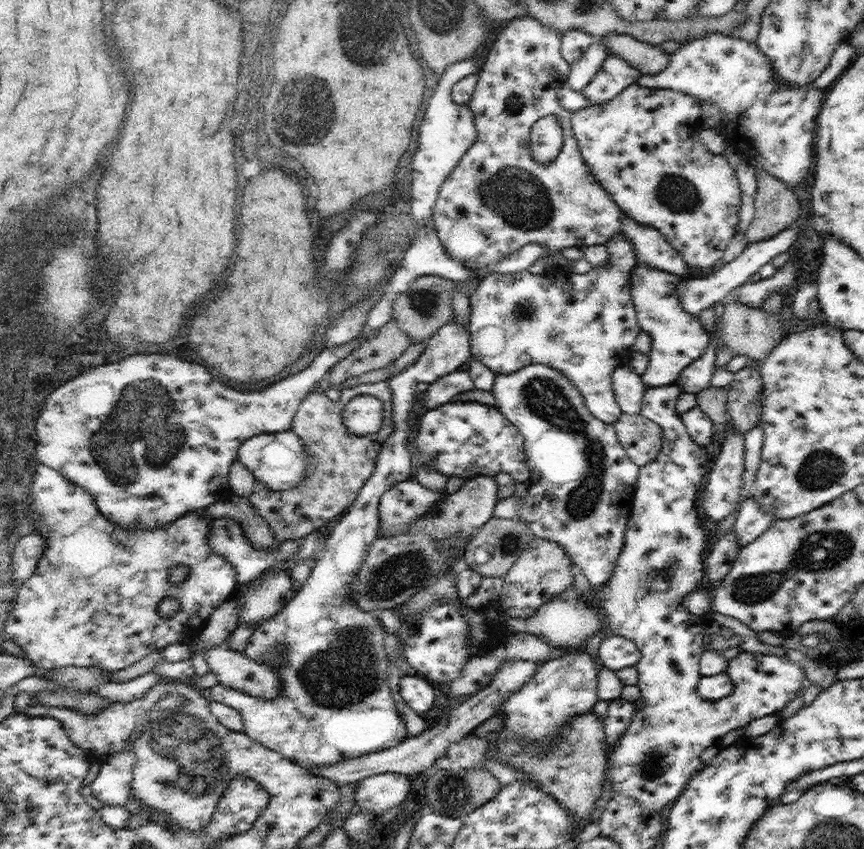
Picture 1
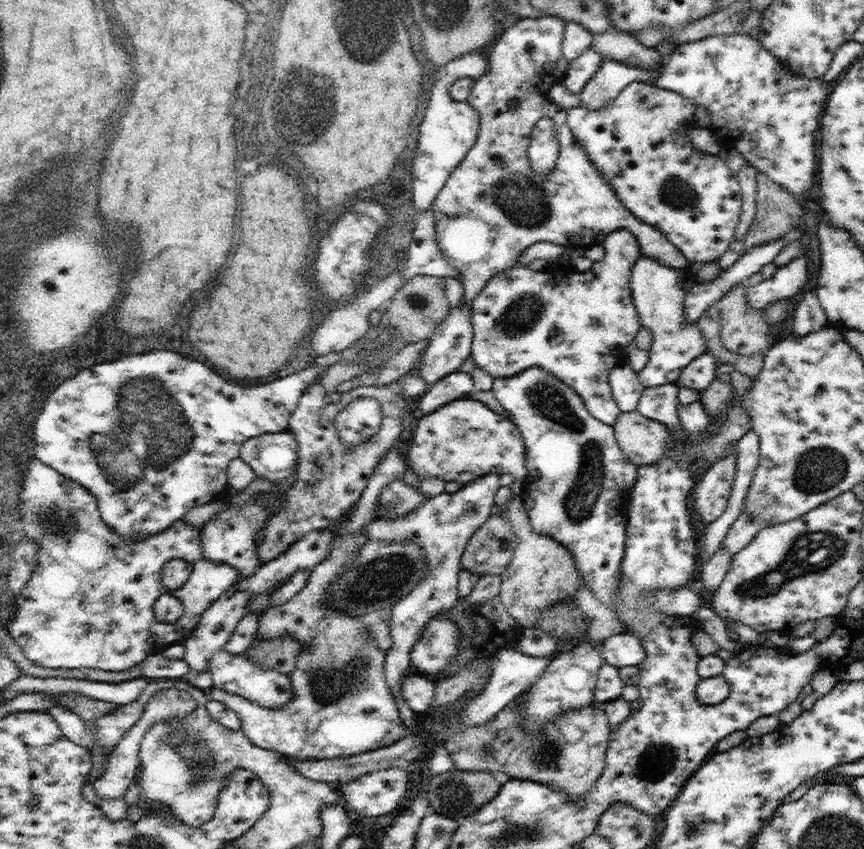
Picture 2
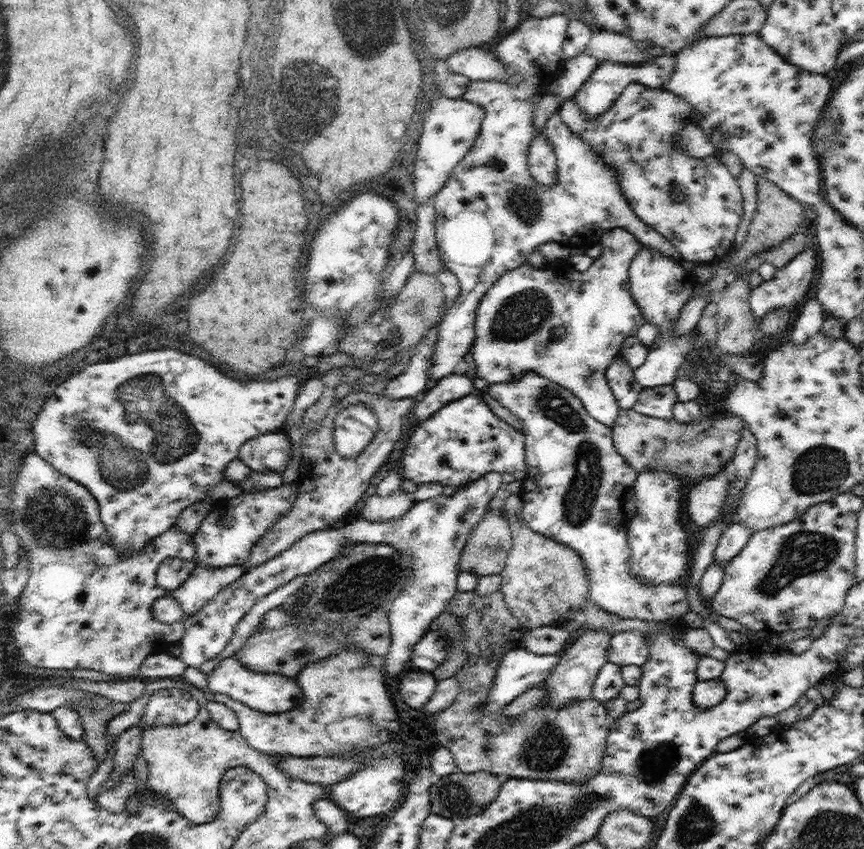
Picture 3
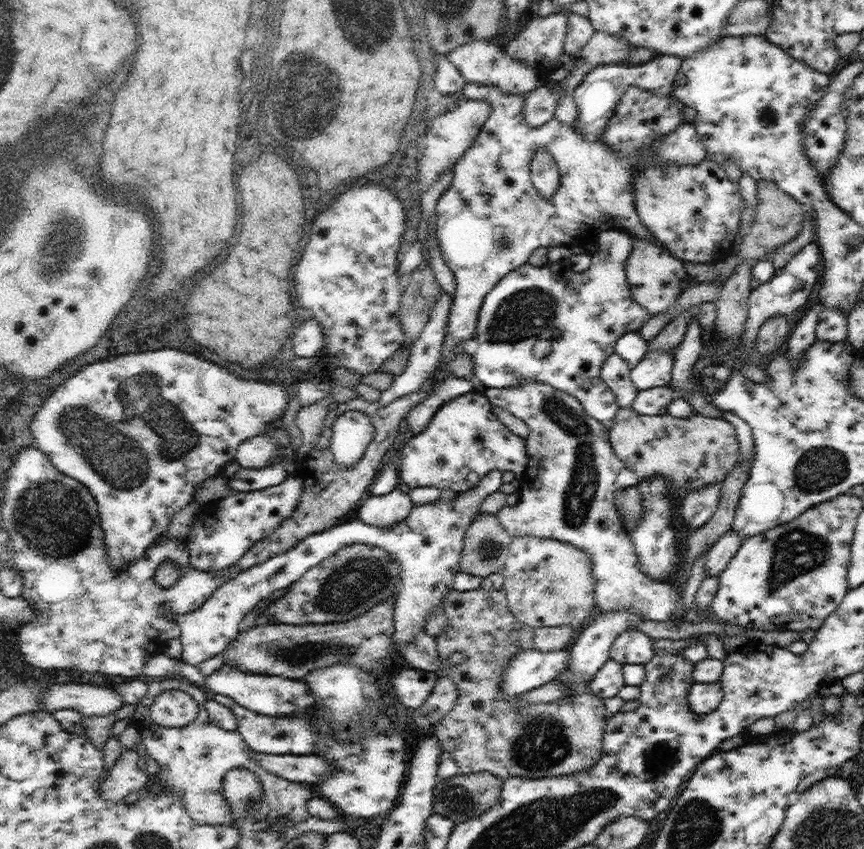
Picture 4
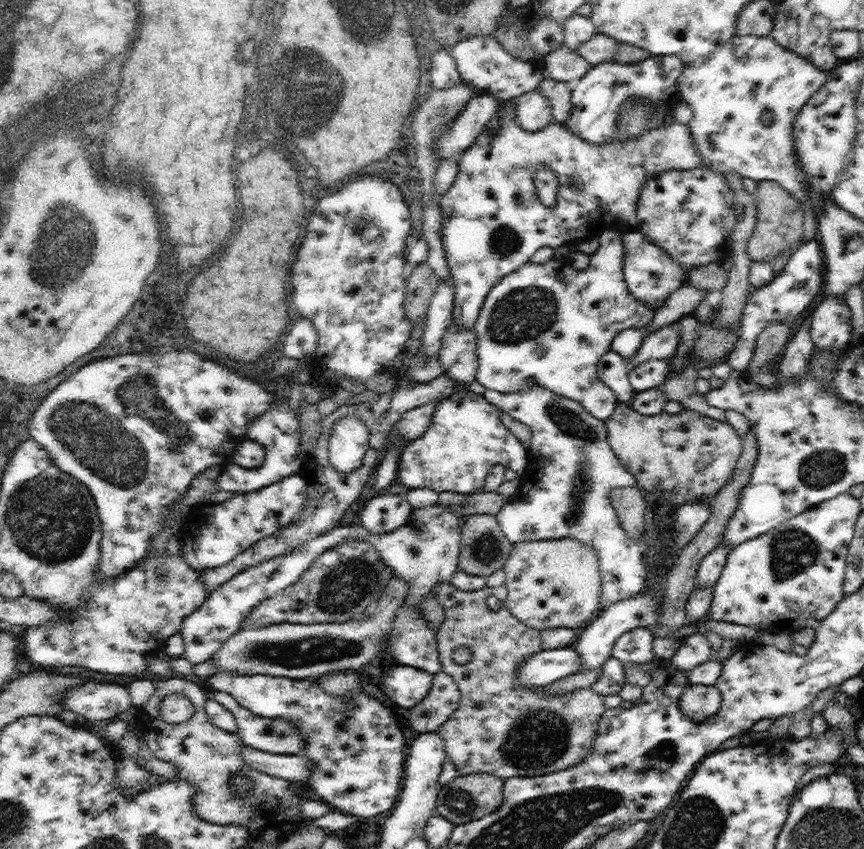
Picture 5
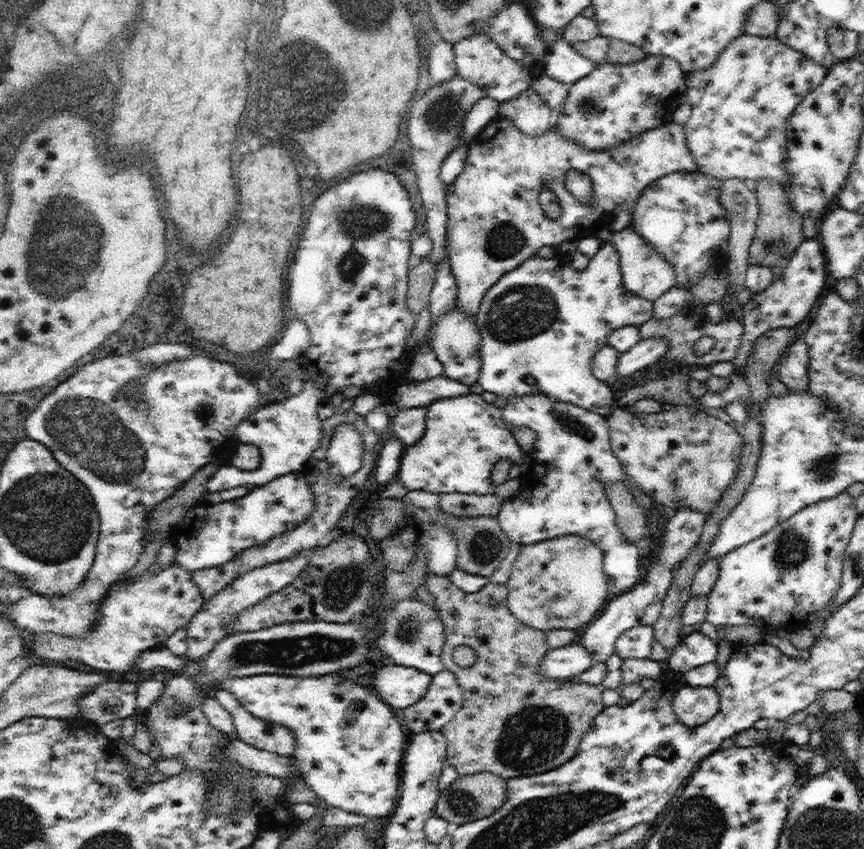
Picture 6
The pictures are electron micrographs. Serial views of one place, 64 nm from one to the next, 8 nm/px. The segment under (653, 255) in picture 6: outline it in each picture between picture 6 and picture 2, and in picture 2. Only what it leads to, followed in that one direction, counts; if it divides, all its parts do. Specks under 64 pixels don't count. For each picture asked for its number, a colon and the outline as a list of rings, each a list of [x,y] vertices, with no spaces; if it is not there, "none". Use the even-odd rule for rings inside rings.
2: [[[639,256],[637,262],[631,266],[631,298],[637,310],[641,328],[649,328],[653,332],[649,360],[643,370],[637,374],[639,382],[645,388],[675,384],[681,370],[697,356],[705,354],[705,338],[695,324],[685,322],[683,302],[685,294],[693,284],[693,276],[687,270],[675,270],[671,266],[659,264],[653,258]]]
3: [[[641,246],[637,250],[637,256],[631,260],[627,274],[629,274],[631,296],[633,296],[635,304],[639,306],[641,314],[645,316],[647,324],[659,326],[659,336],[655,336],[653,344],[647,348],[645,364],[641,364],[641,368],[633,370],[633,378],[639,386],[643,386],[643,390],[653,388],[653,386],[671,384],[675,380],[677,368],[683,364],[683,358],[687,354],[693,354],[693,350],[697,350],[697,356],[699,356],[699,350],[701,350],[701,348],[697,348],[697,344],[691,344],[693,332],[683,334],[683,336],[673,334],[675,320],[679,318],[681,308],[687,304],[687,300],[693,294],[693,288],[699,286],[699,282],[695,276],[689,276],[689,272],[679,262],[675,262],[673,258],[667,258],[655,250],[647,250],[647,246]]]
4: [[[631,236],[631,242],[633,242],[633,250],[629,252],[629,258],[625,262],[625,278],[629,282],[633,300],[639,306],[643,306],[653,318],[667,312],[675,304],[679,294],[685,290],[685,284],[689,286],[691,282],[687,278],[685,264],[679,258],[675,258],[669,250],[635,236]]]
5: [[[621,230],[621,238],[623,238],[623,278],[627,284],[627,290],[635,296],[635,300],[645,302],[651,310],[655,310],[667,300],[671,292],[687,284],[687,274],[679,266],[679,262],[675,262],[673,258],[669,258],[665,250],[649,242],[641,234],[641,230],[639,232]]]

